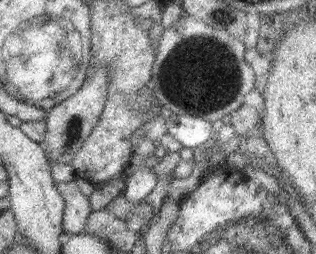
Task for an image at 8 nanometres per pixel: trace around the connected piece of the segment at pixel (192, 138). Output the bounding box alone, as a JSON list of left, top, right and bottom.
[165,114,216,150]

